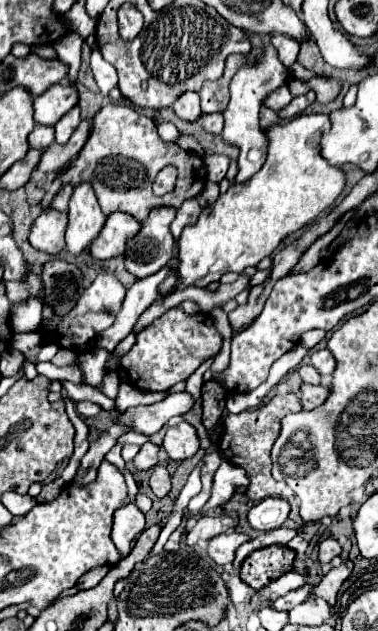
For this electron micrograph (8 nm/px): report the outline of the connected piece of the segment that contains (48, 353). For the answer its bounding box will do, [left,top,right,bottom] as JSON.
[25,343,60,365]

